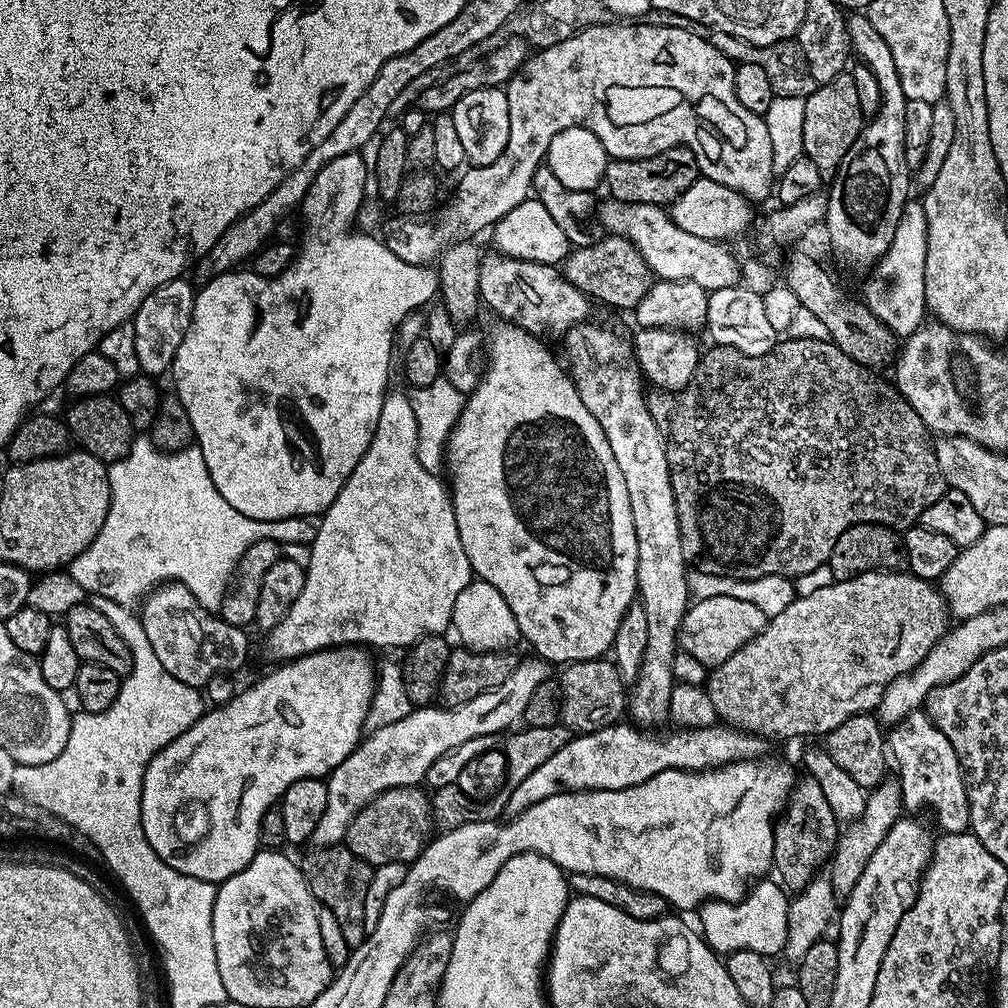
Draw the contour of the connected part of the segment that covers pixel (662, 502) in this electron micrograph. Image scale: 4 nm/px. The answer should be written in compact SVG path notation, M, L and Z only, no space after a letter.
M577 326L566 334L568 340L568 360L572 363L570 375L576 383L576 392L586 402L586 410L598 418L602 430L606 434L606 442L610 442L610 450L614 450L614 462L618 462L618 470L622 470L622 478L626 482L626 494L630 494L630 514L634 518L634 534L638 538L638 574L636 587L638 602L642 610L646 610L646 654L642 654L642 666L638 670L638 678L630 685L630 695L626 700L626 712L633 725L644 730L655 729L655 724L668 724L670 717L670 690L673 686L672 663L678 651L680 623L690 603L690 576L686 571L682 540L678 530L678 510L674 502L672 475L668 469L668 450L663 435L658 430L654 418L648 409L646 388L642 383L641 373L634 360L631 343L623 340L616 332L608 328L588 328Z

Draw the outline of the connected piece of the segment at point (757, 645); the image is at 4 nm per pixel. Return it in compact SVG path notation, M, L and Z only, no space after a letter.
M893 570L891 572L863 572L857 576L851 576L849 580L833 579L831 583L832 584L824 584L821 586L821 588L816 588L813 590L813 592L806 593L805 596L804 593L797 595L796 600L794 602L790 602L790 606L786 606L786 610L782 610L782 614L771 617L767 626L764 627L763 630L759 632L759 634L756 635L753 640L746 642L746 646L742 646L742 650L738 650L732 654L730 658L726 660L726 662L715 665L715 667L709 671L706 687L708 689L708 693L710 694L710 702L714 702L714 710L716 711L717 717L719 717L719 719L723 721L725 725L733 726L744 732L751 732L761 738L769 738L768 736L827 737L828 733L833 732L833 730L835 730L838 726L842 726L842 722L846 722L846 718L875 713L877 709L879 709L880 703L882 702L882 694L886 694L886 688L890 686L890 682L894 682L899 676L904 676L907 672L911 672L916 665L922 662L922 658L926 658L926 654L930 654L932 647L938 643L938 641L940 641L945 632L949 631L950 623L948 624L948 620L950 621L950 613L948 611L948 603L946 603L944 600L944 595L940 593L939 587L937 587L933 581L923 580L917 576L913 576L912 573L907 570Z

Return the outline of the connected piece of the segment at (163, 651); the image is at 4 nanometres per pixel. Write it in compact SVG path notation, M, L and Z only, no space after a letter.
M165 582L152 589L143 601L144 612L139 618L144 624L146 638L150 638L150 646L154 646L154 654L166 666L166 674L174 674L178 682L186 682L186 686L203 689L214 676L233 674L248 660L248 632L242 628L230 626L219 615L208 612L200 605L198 598L186 590L186 586L175 582Z

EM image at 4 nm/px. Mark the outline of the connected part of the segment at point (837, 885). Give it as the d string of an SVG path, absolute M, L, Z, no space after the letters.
M885 778L877 788L868 792L868 801L859 818L851 821L841 831L840 838L836 841L836 851L830 861L830 869L832 868L830 879L837 897L846 897L850 894L850 890L854 890L854 882L858 882L858 878L862 878L862 870L866 870L866 862L870 862L882 838L886 838L890 826L894 826L894 822L901 819L902 798L899 779Z

